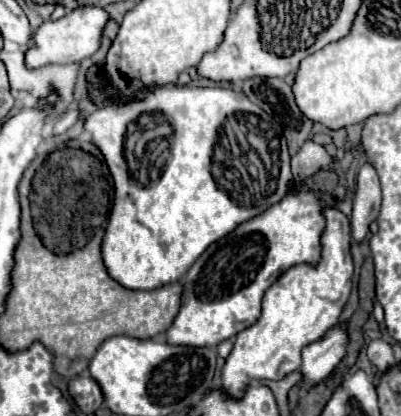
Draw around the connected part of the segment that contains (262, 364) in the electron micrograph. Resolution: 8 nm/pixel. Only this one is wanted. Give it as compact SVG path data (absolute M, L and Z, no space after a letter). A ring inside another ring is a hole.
M321 201L325 229L321 235L321 259L317 265L301 263L287 269L263 297L263 313L245 331L237 335L235 347L223 367L223 389L231 397L241 397L251 379L283 379L301 365L301 349L321 339L341 317L343 305L351 293L353 259L351 227L347 215Z

